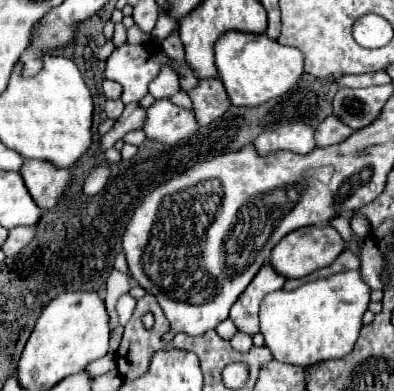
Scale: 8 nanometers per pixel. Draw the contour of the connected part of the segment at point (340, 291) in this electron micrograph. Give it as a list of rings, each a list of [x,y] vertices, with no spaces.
[[[343,271],[343,273],[335,273],[331,277],[325,277],[325,279],[309,281],[295,291],[281,289],[281,291],[269,293],[263,299],[261,311],[259,311],[265,347],[271,351],[275,361],[289,363],[289,365],[307,367],[307,365],[315,365],[315,363],[327,361],[327,359],[341,359],[355,347],[359,329],[361,329],[361,319],[369,305],[369,293],[371,293],[371,289],[361,279],[359,271]]]

